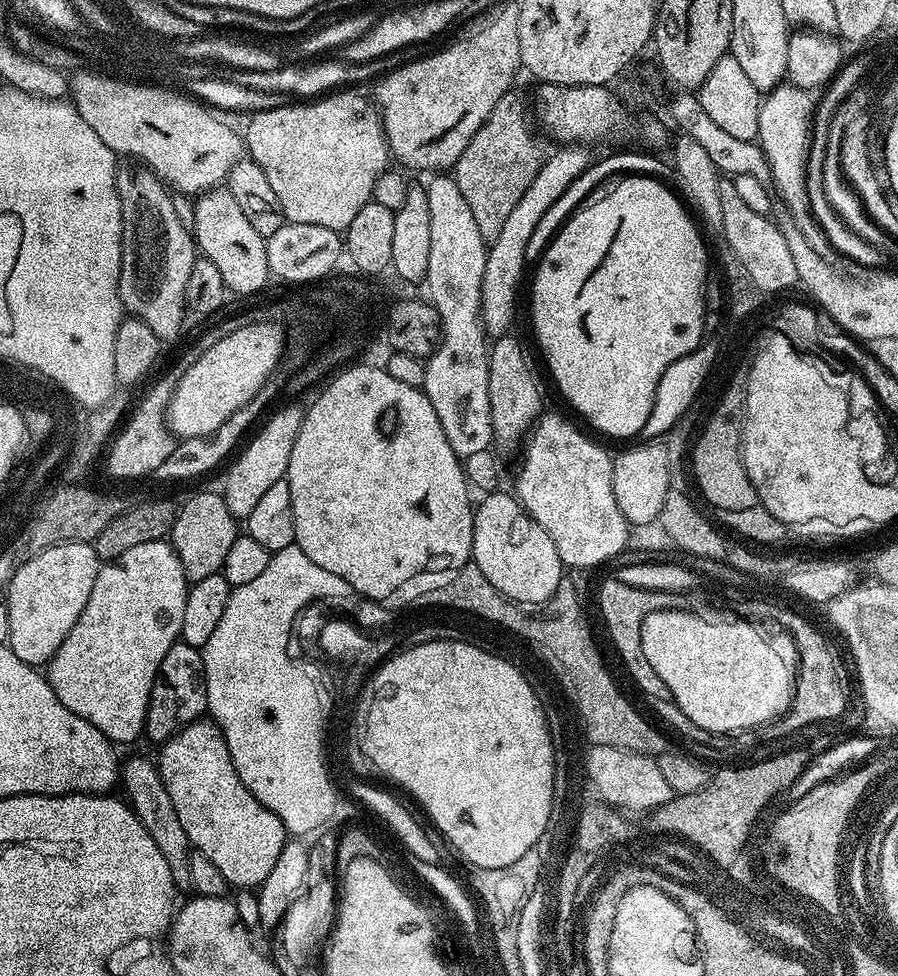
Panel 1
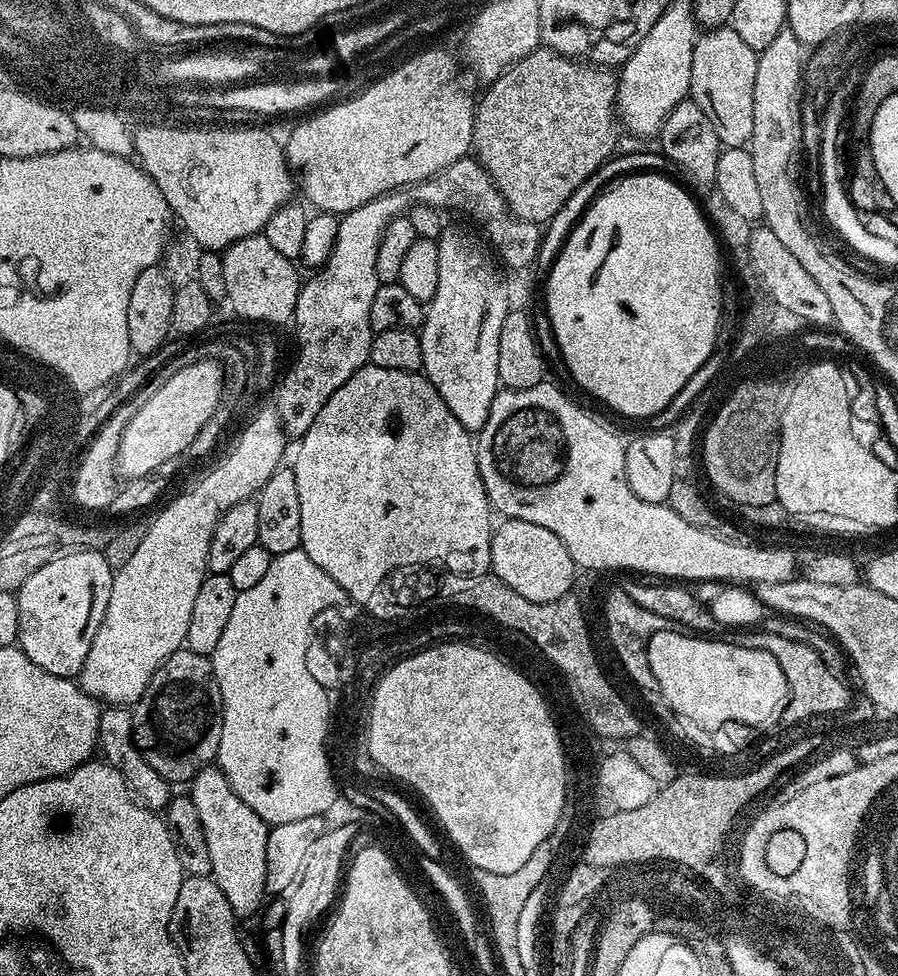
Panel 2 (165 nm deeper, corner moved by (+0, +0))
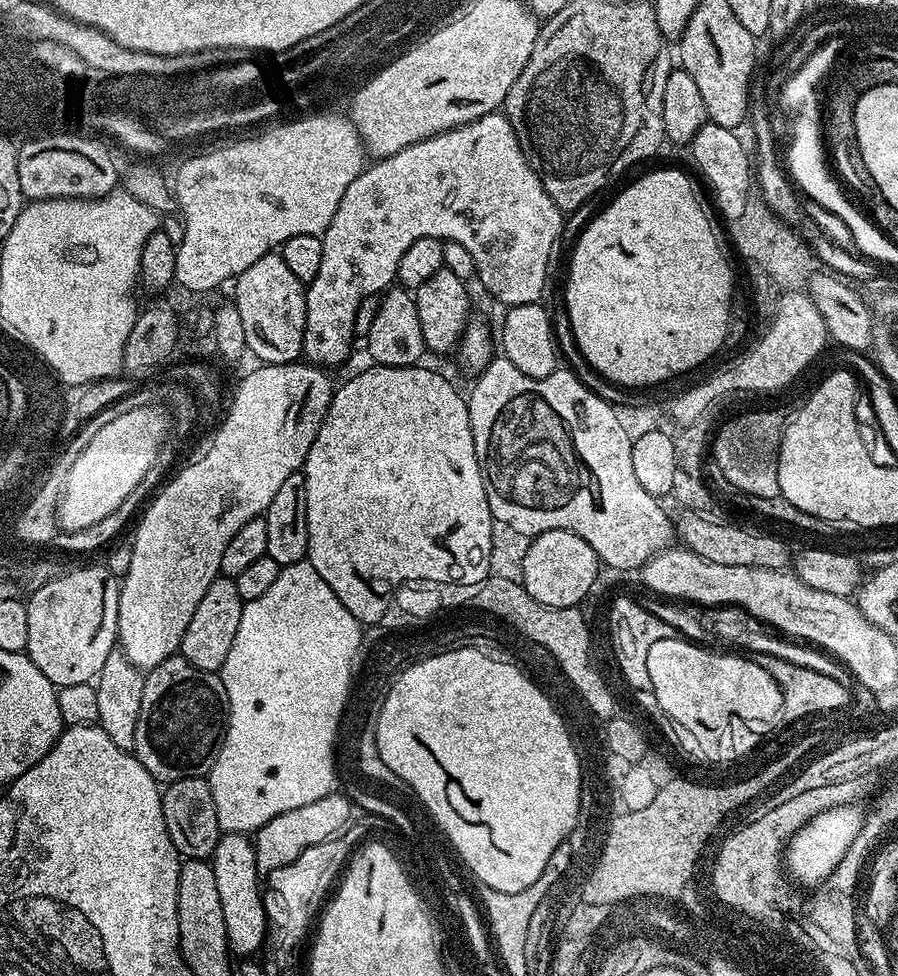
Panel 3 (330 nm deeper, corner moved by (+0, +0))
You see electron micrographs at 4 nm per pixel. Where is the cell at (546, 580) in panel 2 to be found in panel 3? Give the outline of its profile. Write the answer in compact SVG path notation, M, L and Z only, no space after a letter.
M546 530L545 536L537 540L536 547L529 552L525 564L525 575L533 596L548 604L570 604L587 592L588 584L601 575L600 559L590 550L578 534L566 530Z

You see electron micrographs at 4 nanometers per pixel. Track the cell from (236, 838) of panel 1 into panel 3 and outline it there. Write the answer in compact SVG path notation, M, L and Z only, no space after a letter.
M243 832L223 833L210 863L214 870L214 878L218 882L218 899L222 901L228 951L236 958L255 957L263 949L268 933L262 877L256 865L255 843Z

